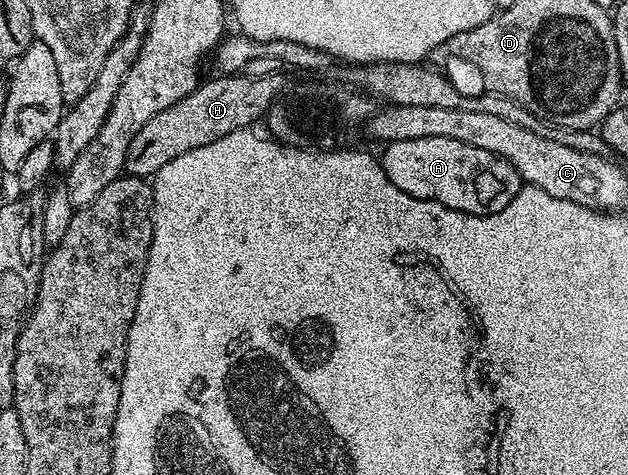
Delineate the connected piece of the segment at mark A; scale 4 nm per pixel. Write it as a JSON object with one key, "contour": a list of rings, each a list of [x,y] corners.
{"contour":[[[424,137],[410,141],[391,141],[379,153],[379,160],[387,179],[399,187],[399,191],[407,191],[407,195],[415,195],[415,199],[438,201],[460,213],[484,215],[503,211],[511,199],[522,187],[520,175],[511,163],[507,163],[499,155],[491,151],[483,151],[483,147],[471,147],[471,143],[459,143],[459,139],[443,139],[442,137]]]}

